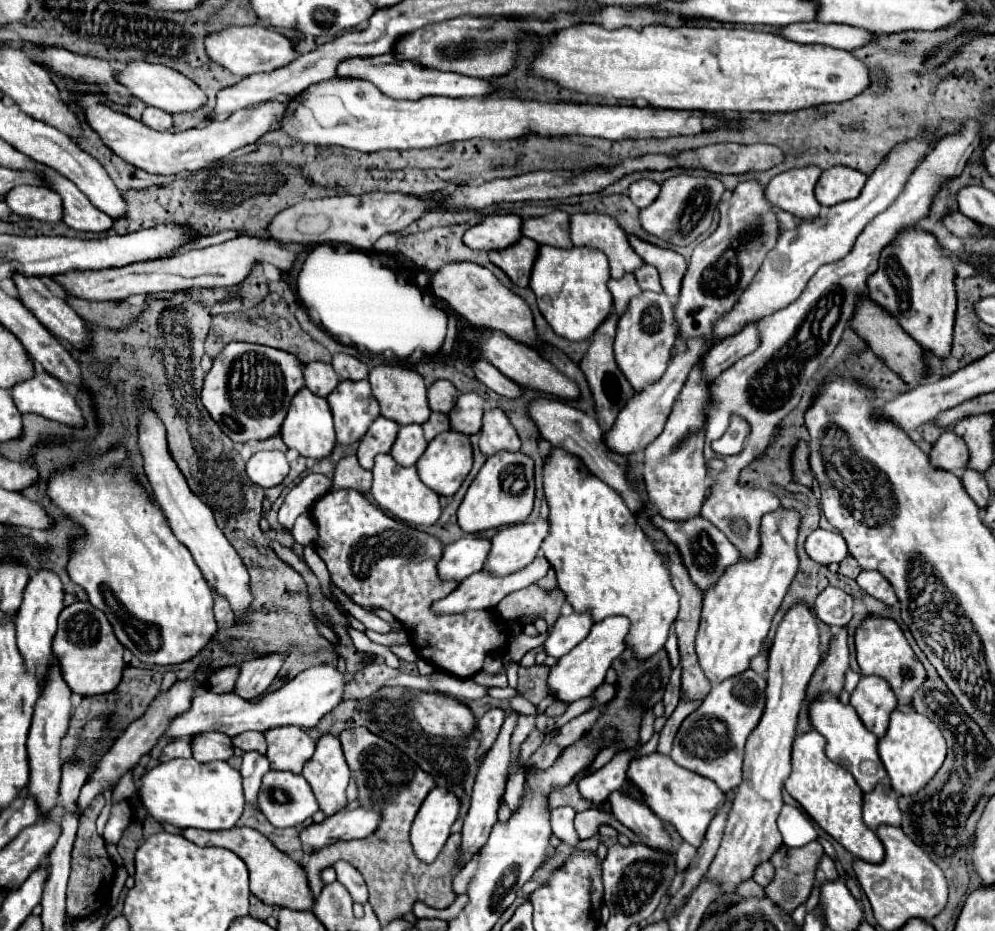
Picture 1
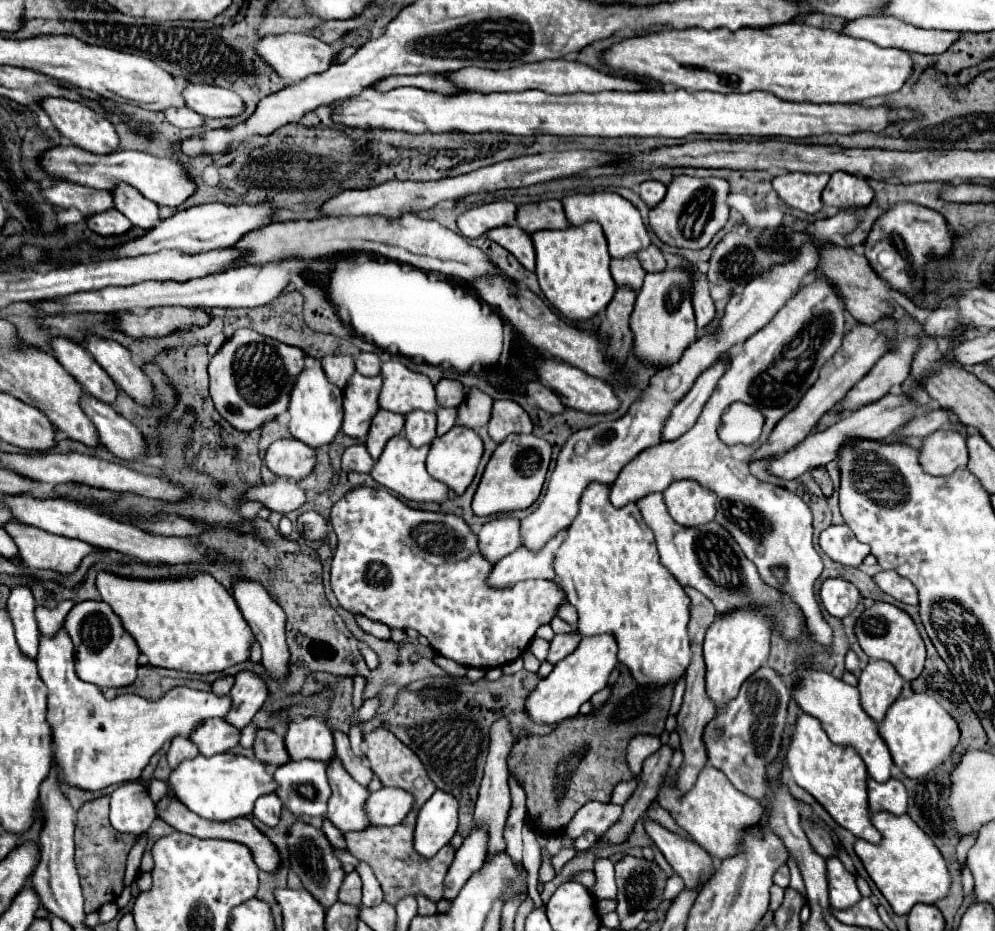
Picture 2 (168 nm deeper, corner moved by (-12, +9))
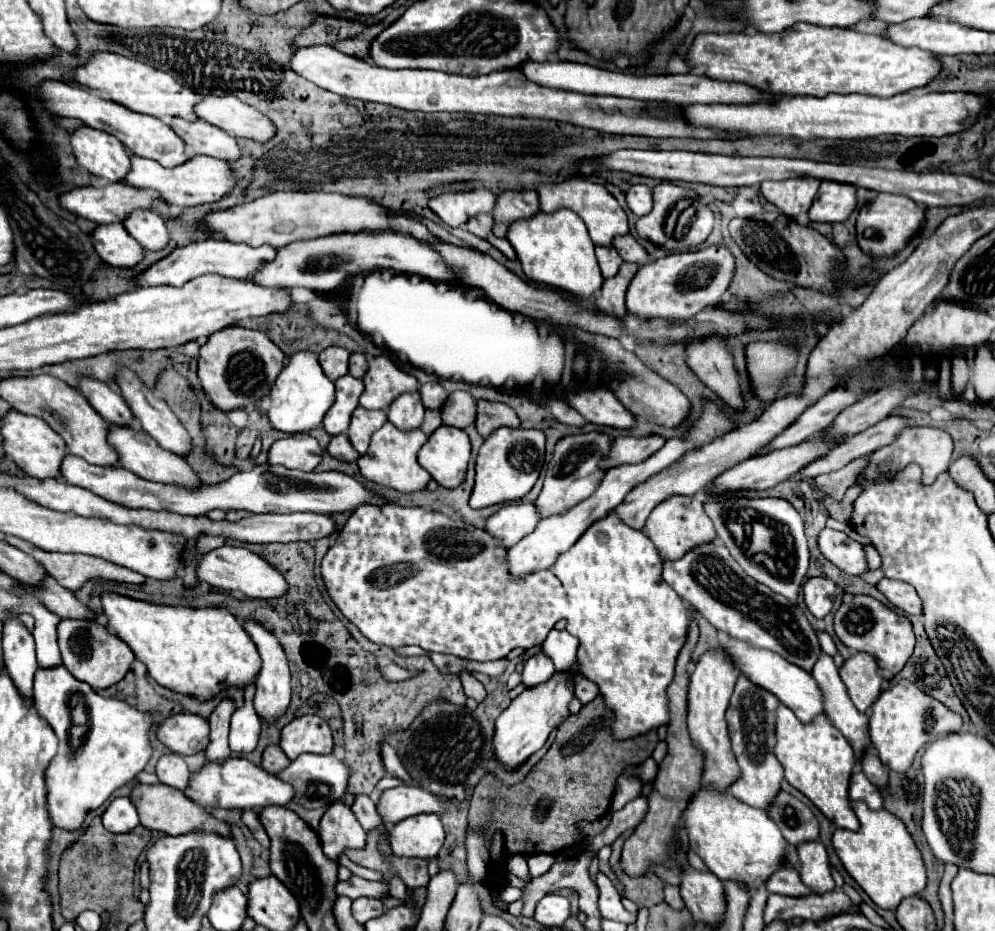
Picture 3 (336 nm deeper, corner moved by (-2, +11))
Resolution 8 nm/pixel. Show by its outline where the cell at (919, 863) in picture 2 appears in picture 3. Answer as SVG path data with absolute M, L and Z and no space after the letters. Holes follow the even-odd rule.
M850 802L850 806L860 820L860 828L856 832L836 830L832 834L832 846L844 870L870 896L870 900L878 908L896 910L904 898L916 896L926 886L926 868L920 850L914 846L906 826L902 826L902 822L888 810L868 810L864 802Z

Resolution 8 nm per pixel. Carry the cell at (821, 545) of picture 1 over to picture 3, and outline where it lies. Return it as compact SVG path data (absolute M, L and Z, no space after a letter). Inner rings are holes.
M824 528L818 536L818 546L820 546L820 552L842 572L850 576L860 576L868 572L864 546L848 538L844 532Z

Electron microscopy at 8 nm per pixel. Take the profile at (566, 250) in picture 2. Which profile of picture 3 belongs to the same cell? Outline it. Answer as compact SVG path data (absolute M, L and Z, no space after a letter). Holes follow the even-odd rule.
M562 208L556 212L538 212L532 218L516 220L508 226L506 240L516 250L526 278L542 282L574 296L588 298L602 288L602 274L594 256L594 244L588 236L584 222L570 210Z

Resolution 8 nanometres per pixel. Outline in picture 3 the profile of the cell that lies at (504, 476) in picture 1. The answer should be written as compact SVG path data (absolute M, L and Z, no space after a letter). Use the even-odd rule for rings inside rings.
M498 428L480 446L476 458L476 484L470 496L470 508L486 508L492 504L512 502L526 496L540 476L546 454L546 436L542 430Z

